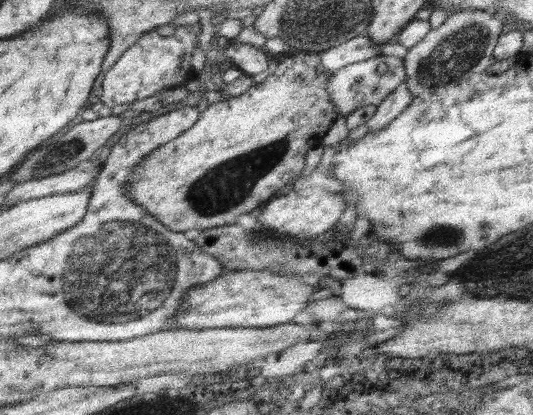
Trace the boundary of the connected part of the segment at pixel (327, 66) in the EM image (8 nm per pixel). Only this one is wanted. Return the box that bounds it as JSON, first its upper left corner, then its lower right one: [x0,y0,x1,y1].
[317,34,380,74]

